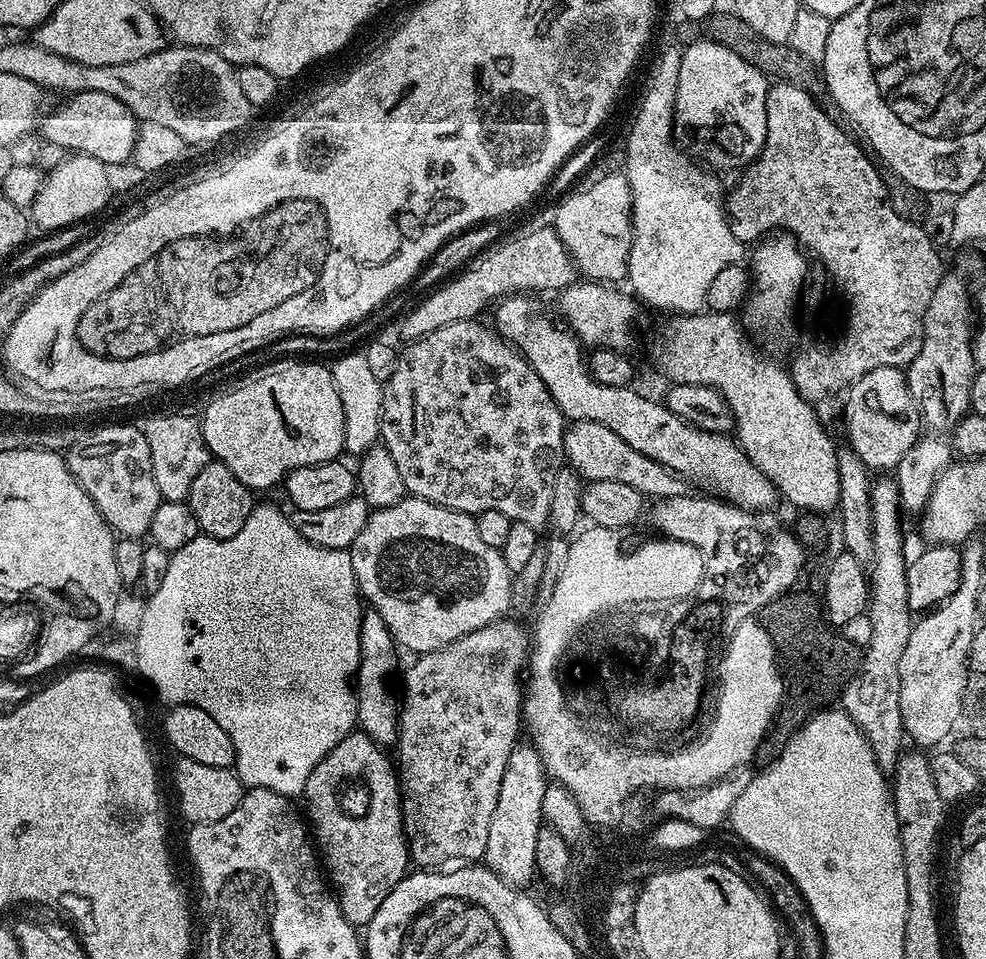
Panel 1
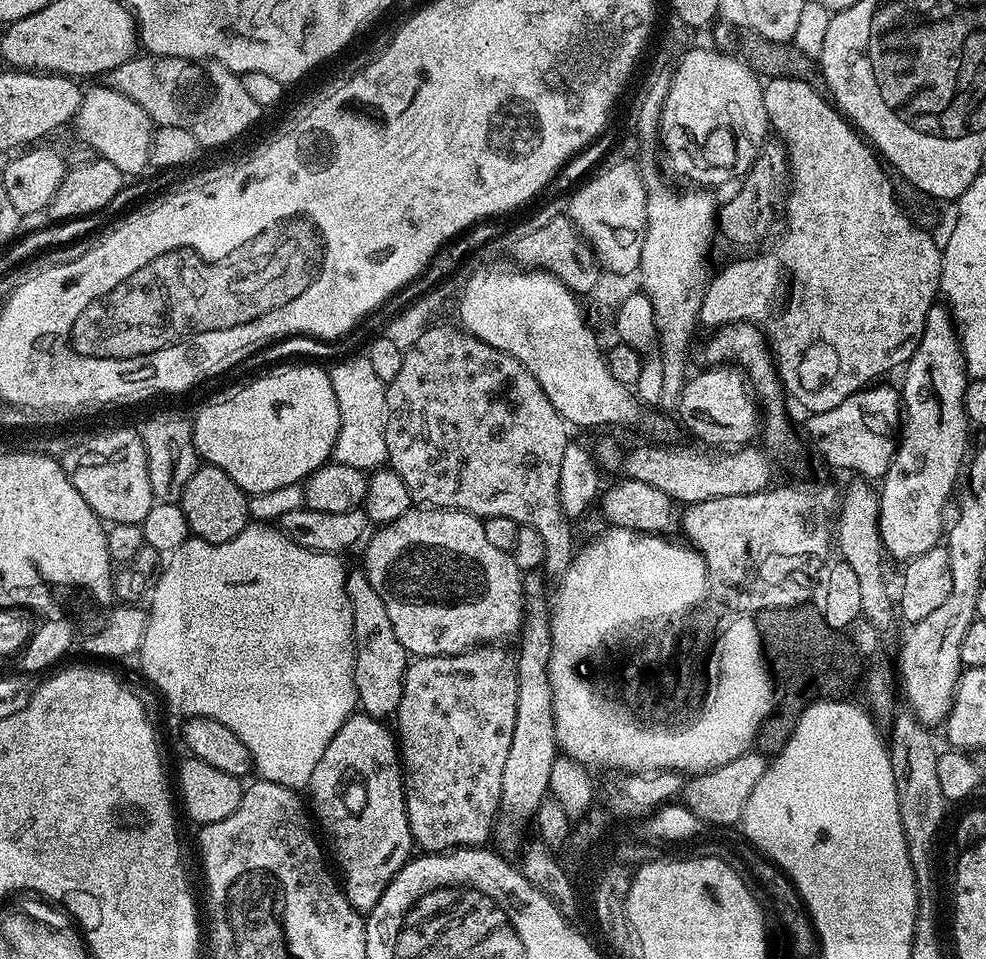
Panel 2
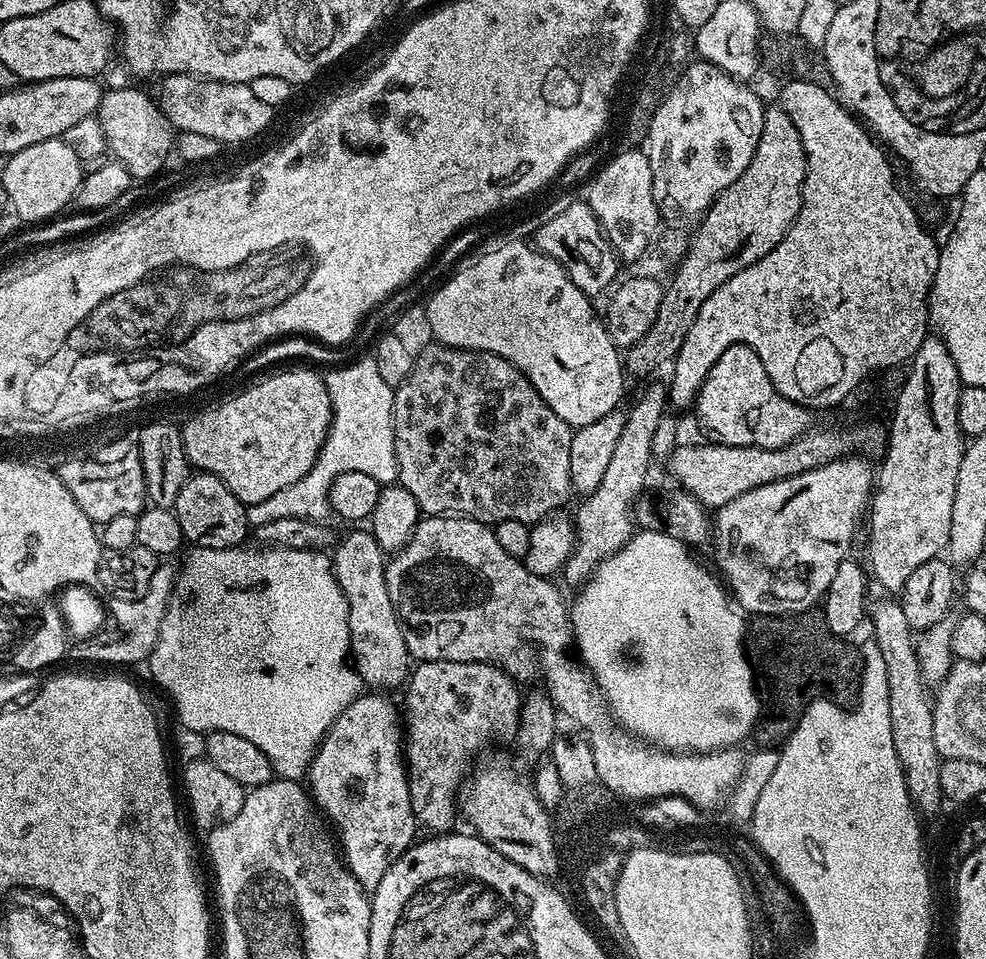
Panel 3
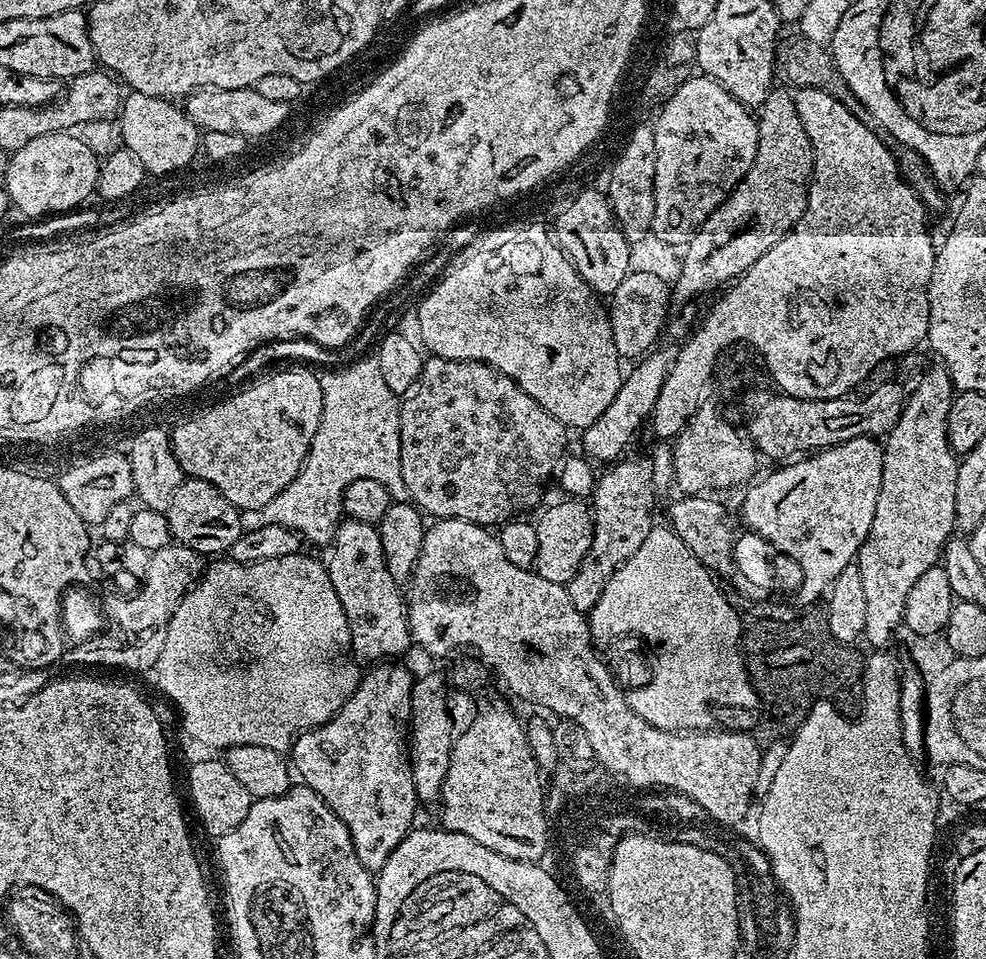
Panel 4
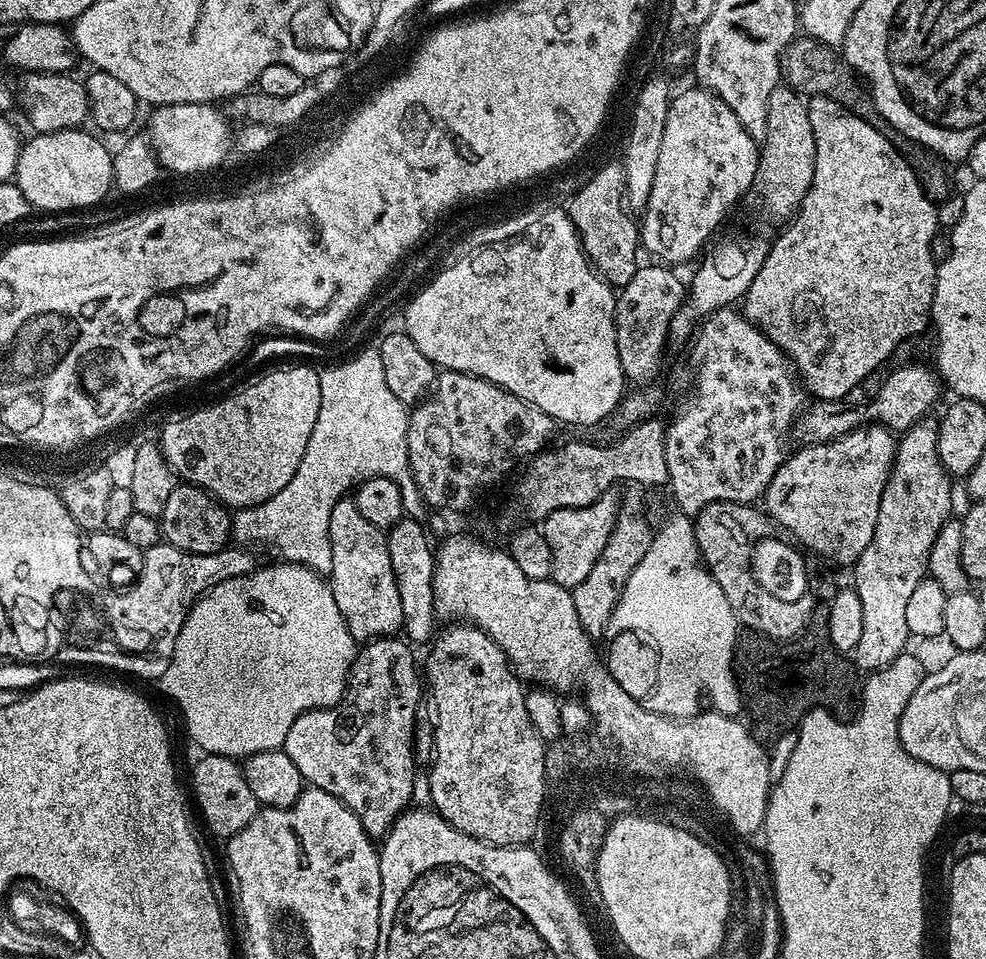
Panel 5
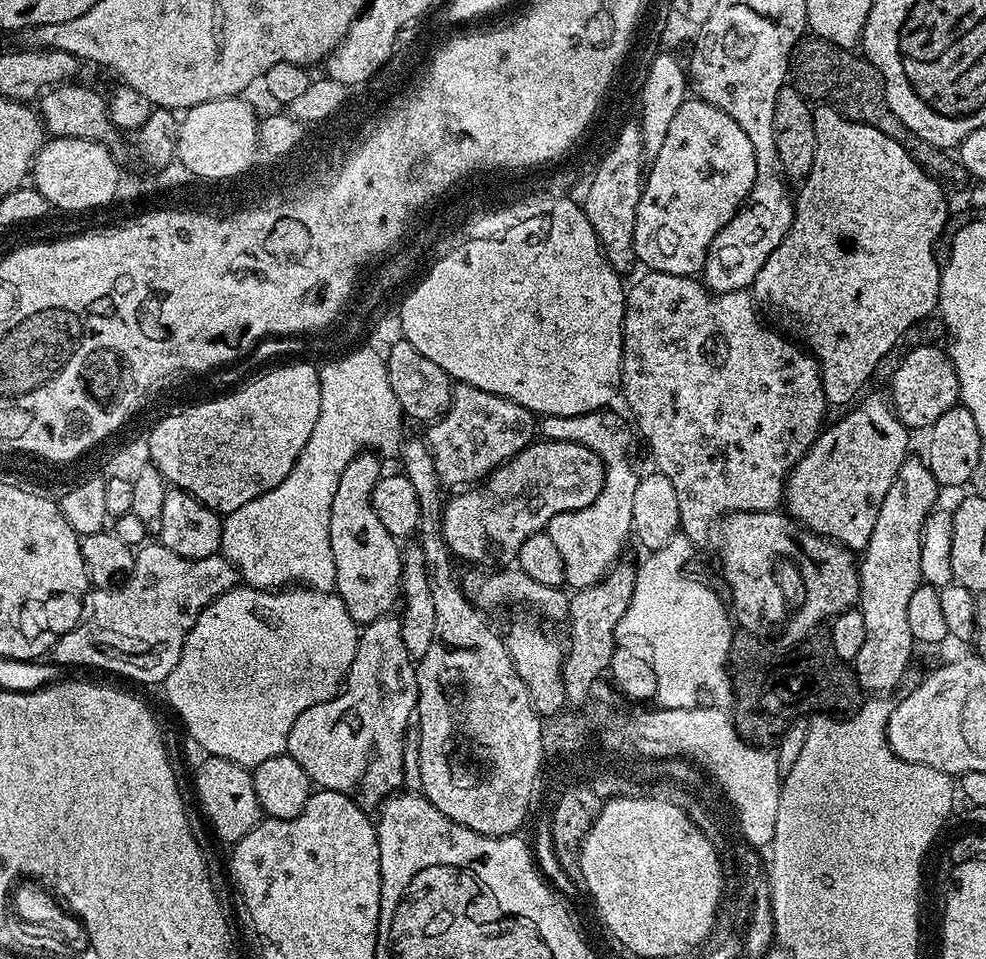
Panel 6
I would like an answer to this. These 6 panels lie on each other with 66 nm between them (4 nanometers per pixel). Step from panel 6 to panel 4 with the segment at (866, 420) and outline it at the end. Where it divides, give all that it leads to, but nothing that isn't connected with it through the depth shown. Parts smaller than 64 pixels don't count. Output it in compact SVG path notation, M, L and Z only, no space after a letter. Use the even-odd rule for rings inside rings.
M871 436L850 438L846 442L835 444L833 448L822 448L803 458L793 459L777 467L780 468L777 472L764 477L761 475L747 489L749 492L740 504L740 516L745 524L743 527L764 539L772 537L776 543L781 543L784 554L798 556L809 567L808 583L805 584L809 591L802 590L802 598L808 594L816 595L824 583L828 583L833 576L842 574L842 570L846 570L846 566L850 566L859 557L860 547L870 534L874 510L878 506L883 457L884 450L879 439Z

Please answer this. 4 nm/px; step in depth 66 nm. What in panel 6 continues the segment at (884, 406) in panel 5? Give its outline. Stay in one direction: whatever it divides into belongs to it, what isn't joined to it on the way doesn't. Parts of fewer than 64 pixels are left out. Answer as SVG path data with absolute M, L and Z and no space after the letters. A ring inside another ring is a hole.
M920 344L917 348L912 348L908 352L908 357L897 366L892 372L892 396L890 395L890 403L897 416L900 417L900 421L904 423L905 428L909 430L915 430L915 428L924 428L923 430L931 429L934 422L938 422L938 418L942 418L942 414L946 414L946 410L957 407L960 398L960 387L958 386L958 374L954 370L952 365L952 359L948 356L947 351L943 347L935 348L932 344Z

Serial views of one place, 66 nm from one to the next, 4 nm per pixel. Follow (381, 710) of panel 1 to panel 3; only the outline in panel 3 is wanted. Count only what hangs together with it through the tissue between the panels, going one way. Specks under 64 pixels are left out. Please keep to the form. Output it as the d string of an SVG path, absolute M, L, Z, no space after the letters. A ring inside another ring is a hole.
M371 531L352 532L340 545L335 545L336 553L331 553L332 572L348 607L348 629L350 630L350 660L354 672L372 690L392 690L405 683L410 675L410 657L404 626L396 613L394 602L390 602L390 590L386 590L384 566L386 553L378 546Z

